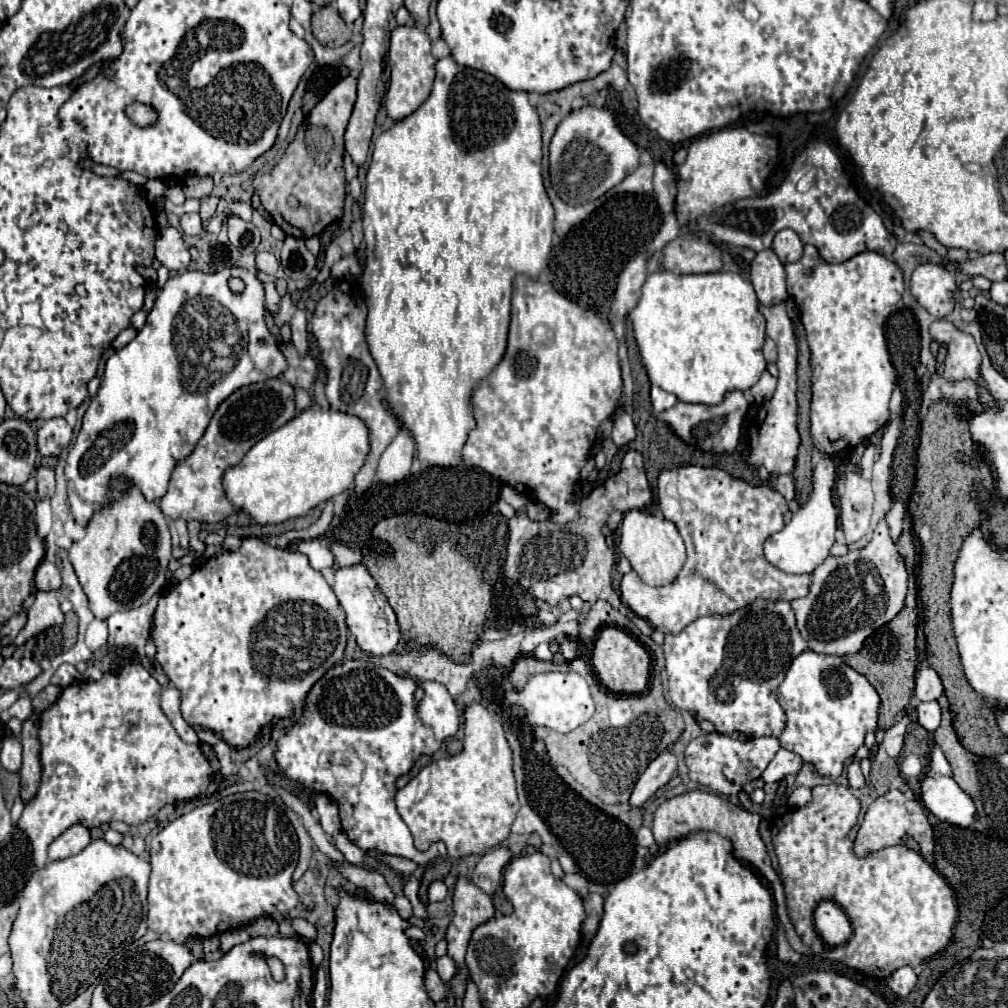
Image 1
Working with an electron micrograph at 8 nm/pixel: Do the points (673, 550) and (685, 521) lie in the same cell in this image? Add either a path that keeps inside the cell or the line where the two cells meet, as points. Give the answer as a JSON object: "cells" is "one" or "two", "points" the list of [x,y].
{"cells":"two","points":[[656,586],[670,584],[671,580],[678,576],[683,564],[686,562],[687,549],[678,528],[655,508]]}

